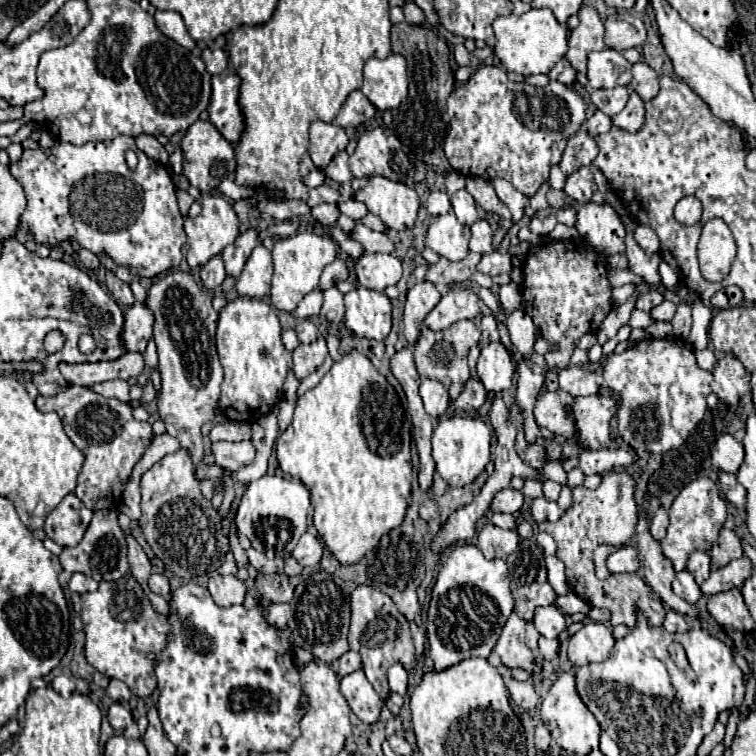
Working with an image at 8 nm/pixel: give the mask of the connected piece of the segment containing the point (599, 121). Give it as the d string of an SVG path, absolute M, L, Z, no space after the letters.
M597 110L591 118L587 118L585 126L589 130L589 136L597 138L597 134L605 134L605 132L611 130L611 118L607 114L603 114L603 112Z

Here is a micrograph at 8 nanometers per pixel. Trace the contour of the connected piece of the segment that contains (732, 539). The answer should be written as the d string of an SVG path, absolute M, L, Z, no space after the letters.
M723 528L717 542L711 548L711 568L717 570L735 558L741 558L741 556L743 556L743 550L741 550L739 538L735 536L733 530Z

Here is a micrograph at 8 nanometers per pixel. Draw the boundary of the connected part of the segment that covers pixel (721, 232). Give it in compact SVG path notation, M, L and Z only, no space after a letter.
M713 218L703 226L699 240L699 266L707 282L721 282L731 268L737 246L729 226L721 218Z

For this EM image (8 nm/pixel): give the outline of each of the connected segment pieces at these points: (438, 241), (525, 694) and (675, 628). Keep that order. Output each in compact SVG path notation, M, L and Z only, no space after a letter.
M455 214L435 216L429 224L425 244L449 260L463 260L469 254L469 234L471 228L459 224Z
M509 680L509 682L507 682L507 688L509 688L509 694L511 694L511 700L513 700L521 710L531 712L531 710L535 708L539 696L535 694L531 680L527 680L527 682Z
M669 610L669 612L667 612L663 626L665 626L669 632L685 632L685 630L689 628L689 624L687 624L685 616L683 616L683 614L679 614L679 612L673 612L673 610Z

